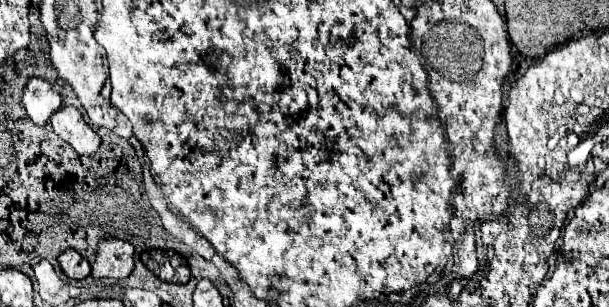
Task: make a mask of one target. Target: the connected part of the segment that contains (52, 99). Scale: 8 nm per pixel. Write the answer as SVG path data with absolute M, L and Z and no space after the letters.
M31 78L23 92L23 106L37 126L45 126L55 110L61 108L61 94L43 78Z

